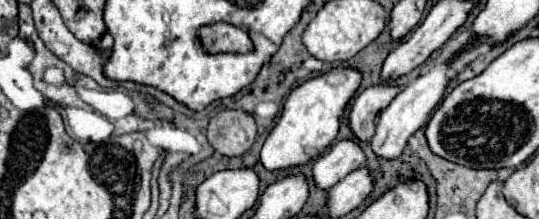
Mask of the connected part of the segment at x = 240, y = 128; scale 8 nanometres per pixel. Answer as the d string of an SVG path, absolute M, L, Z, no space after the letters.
M241 109L219 111L209 121L207 139L211 147L221 155L227 157L243 155L253 145L255 137L257 137L255 119Z

